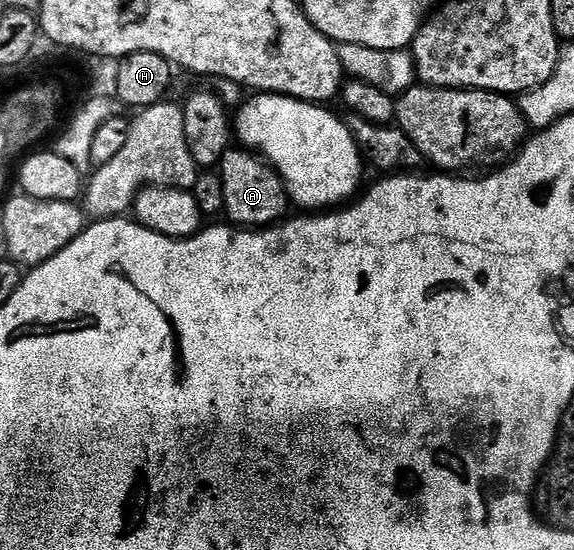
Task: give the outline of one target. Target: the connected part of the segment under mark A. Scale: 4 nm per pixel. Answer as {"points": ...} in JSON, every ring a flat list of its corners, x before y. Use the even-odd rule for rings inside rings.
{"points":[[242,146,228,148,222,162,219,163,218,174,225,186,223,212,232,225,248,230,258,230,272,227,288,215,289,197,283,179,279,177,278,170,258,152]]}

